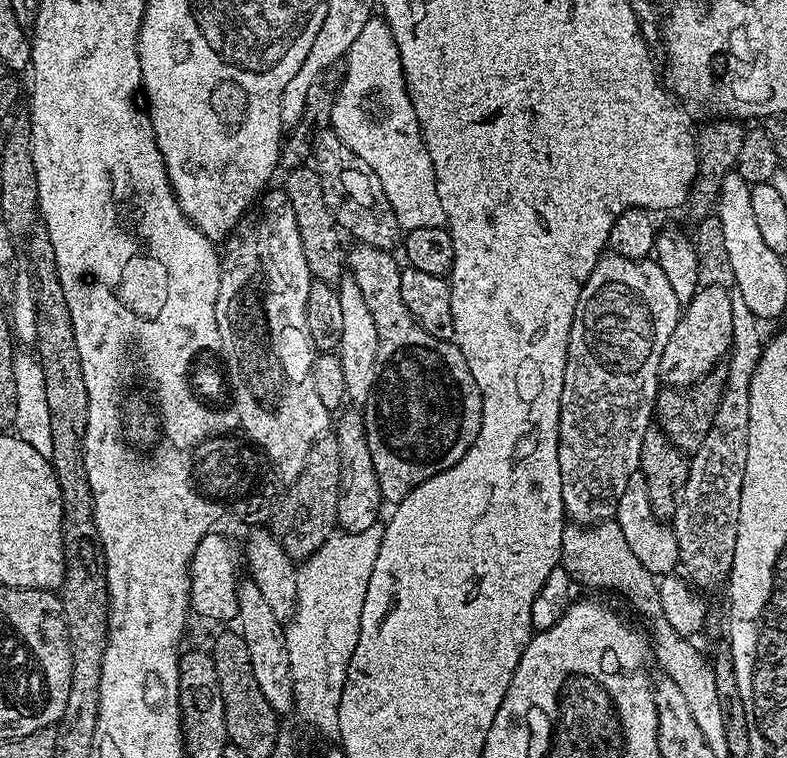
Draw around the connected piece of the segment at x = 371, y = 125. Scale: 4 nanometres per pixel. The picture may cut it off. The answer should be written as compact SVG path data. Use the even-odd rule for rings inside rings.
M374 14L366 26L362 26L358 38L354 38L354 46L350 46L342 61L343 68L344 81L332 104L331 131L336 132L374 174L378 174L378 182L382 182L382 190L401 229L445 227L434 166L404 81L400 51L383 15Z

